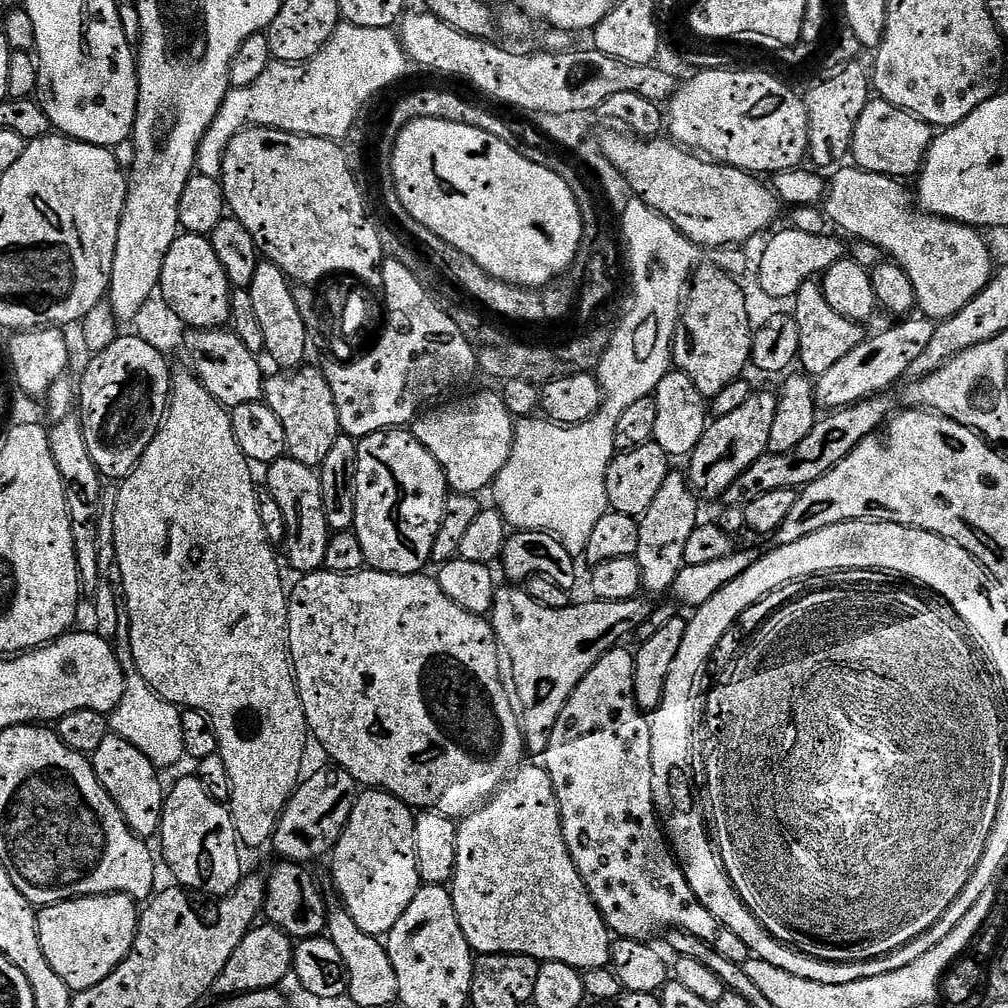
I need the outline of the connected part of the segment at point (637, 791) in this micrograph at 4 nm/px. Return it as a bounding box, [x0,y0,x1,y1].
[542,646,750,965]

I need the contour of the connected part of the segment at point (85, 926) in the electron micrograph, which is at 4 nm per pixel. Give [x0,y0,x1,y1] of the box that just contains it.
[36,892,140,993]

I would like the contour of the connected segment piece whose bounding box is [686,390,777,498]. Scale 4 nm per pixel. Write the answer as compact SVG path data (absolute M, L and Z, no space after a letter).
M753 391L752 396L738 410L733 410L725 416L715 417L709 423L708 428L702 434L702 438L698 442L698 446L692 451L690 463L692 465L686 468L689 485L697 497L716 496L723 497L724 491L735 482L746 470L750 470L750 466L754 466L754 462L758 462L758 458L768 452L768 443L770 442L770 430L774 426L774 414L776 413L776 397L777 393Z

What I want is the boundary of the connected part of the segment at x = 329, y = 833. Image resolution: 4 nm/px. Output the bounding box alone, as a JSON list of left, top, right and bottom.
[271,766,358,866]

